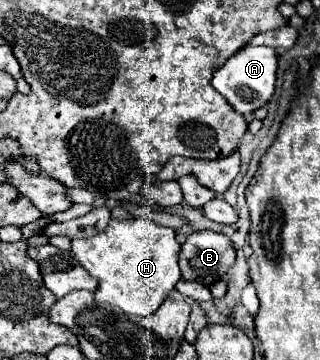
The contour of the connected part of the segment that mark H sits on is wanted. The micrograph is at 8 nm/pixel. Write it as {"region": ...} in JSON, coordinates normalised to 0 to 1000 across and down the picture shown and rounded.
{"region":[[[459,606],[422,611],[353,611],[334,639],[284,661],[228,667],[222,700],[253,728],[253,739],[303,772],[303,806],[291,811],[297,839],[347,844],[397,872],[472,878],[566,778],[559,750],[559,672],[547,667],[547,639],[484,622]]]}

